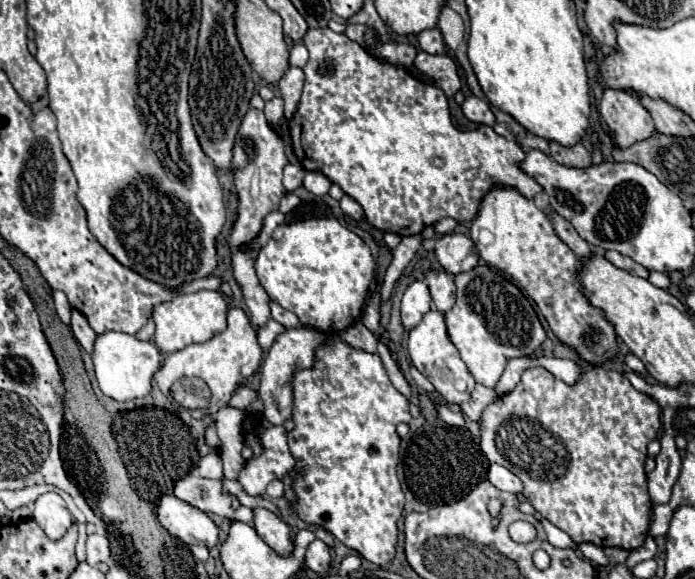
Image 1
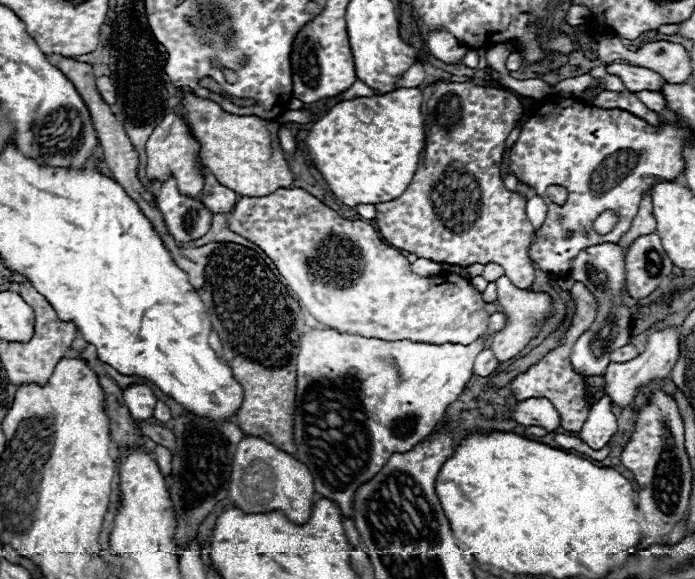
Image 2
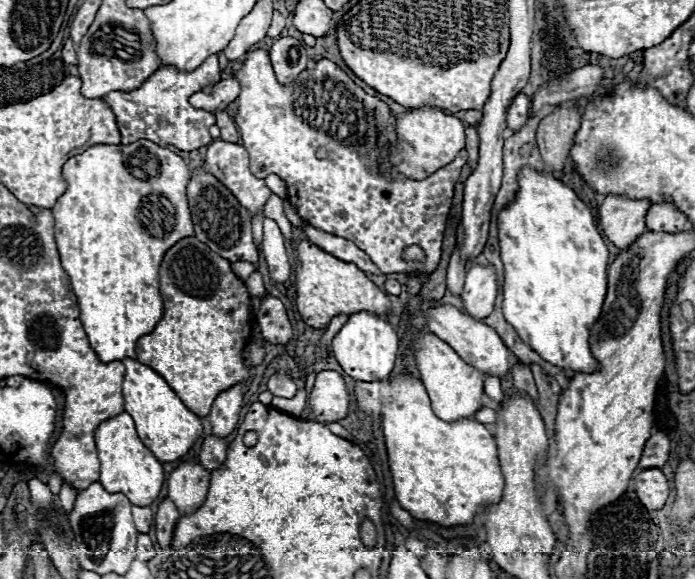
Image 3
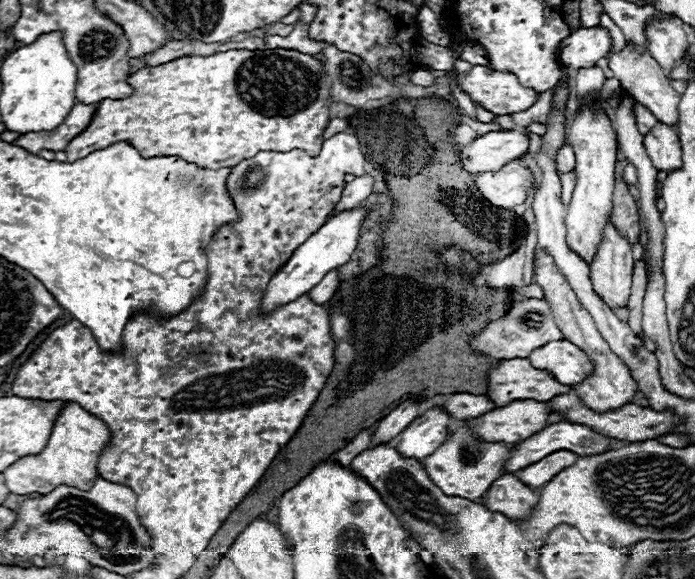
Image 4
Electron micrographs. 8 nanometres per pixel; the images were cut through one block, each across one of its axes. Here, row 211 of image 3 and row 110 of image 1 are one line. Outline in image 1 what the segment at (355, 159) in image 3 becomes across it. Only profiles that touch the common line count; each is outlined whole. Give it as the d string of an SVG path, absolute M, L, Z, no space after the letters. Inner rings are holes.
M330 28L308 30L304 44L310 52L310 60L302 68L306 74L304 90L288 126L294 154L304 170L322 172L332 184L338 184L344 194L354 198L374 228L398 236L412 236L446 216L456 222L468 222L476 216L482 196L494 184L512 186L526 198L544 192L544 188L520 168L526 158L520 144L498 136L490 126L480 126L476 132L458 130L450 118L448 98L438 86L420 82L402 68L390 68L390 64L374 60L360 44ZM322 60L334 64L332 74L318 72Z

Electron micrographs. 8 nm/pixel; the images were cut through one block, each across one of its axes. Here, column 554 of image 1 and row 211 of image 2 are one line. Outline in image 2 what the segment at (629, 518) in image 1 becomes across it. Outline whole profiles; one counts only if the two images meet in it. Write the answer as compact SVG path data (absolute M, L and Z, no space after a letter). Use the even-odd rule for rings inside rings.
M434 82L428 84L422 94L426 144L420 154L418 170L406 192L392 202L376 204L376 220L382 238L400 250L434 262L446 262L454 266L488 262L500 264L512 284L518 288L530 288L534 282L534 262L528 250L532 244L534 228L526 216L526 196L510 192L500 176L506 138L524 114L522 102L508 90L476 86L470 82Z

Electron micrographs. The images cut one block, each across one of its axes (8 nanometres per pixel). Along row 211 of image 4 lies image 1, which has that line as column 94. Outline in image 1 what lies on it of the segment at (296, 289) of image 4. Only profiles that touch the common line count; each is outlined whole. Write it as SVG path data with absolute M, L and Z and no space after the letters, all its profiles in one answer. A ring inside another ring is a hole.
M104 332L102 336L96 336L92 360L100 390L118 402L128 402L146 398L152 392L152 380L160 368L160 350L150 340L144 342L124 332Z

